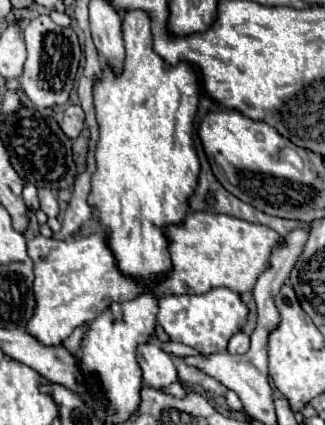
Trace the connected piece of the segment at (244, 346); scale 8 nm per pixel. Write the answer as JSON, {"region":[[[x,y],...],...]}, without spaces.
{"region":[[[239,331],[239,333],[235,333],[233,337],[231,337],[231,341],[229,341],[229,347],[227,347],[227,351],[229,353],[245,353],[249,349],[249,335],[245,335],[243,331]]]}

